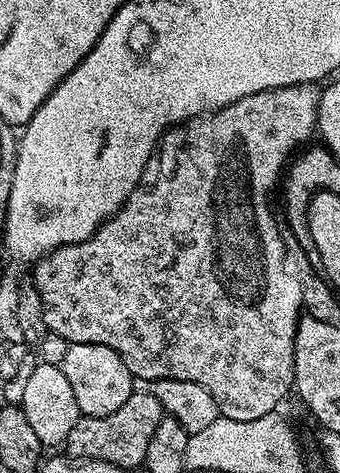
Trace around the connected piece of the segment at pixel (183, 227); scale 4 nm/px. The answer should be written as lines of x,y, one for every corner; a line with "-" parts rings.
314,83
265,89
256,95
244,95
244,99
236,99
236,103
216,113
195,117
177,128
166,130
158,140
154,154
148,159
138,186
132,191
132,195
128,195
117,213
104,222
88,240
75,245
62,245
33,266
32,283
40,291
40,303
44,303
44,323
47,330
63,336
72,345
96,343
112,347
112,351
122,356
128,371
139,382
176,379
200,383
200,387
204,387
204,391
208,391
212,399
216,399
219,414
228,419
261,419
263,415
275,412
279,408
278,404
286,396
291,396
294,388
294,340
303,308
302,284
288,268
288,245
282,242
282,233
270,214
270,192
277,185
279,188
280,178
295,150
305,146
310,136
315,136
319,92
319,86

